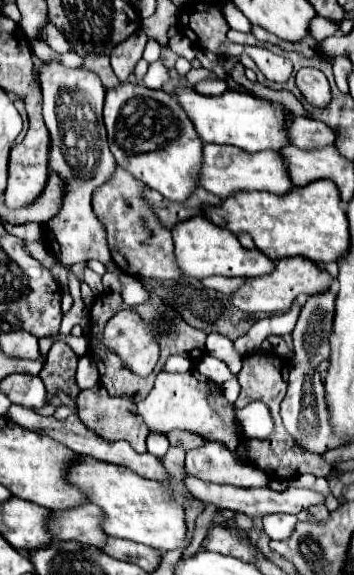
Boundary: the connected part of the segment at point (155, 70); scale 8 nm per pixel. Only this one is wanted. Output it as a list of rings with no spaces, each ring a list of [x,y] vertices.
[[[161,60],[149,64],[149,70],[143,78],[143,84],[147,88],[163,88],[163,84],[169,80],[169,70],[165,68],[165,64]]]

